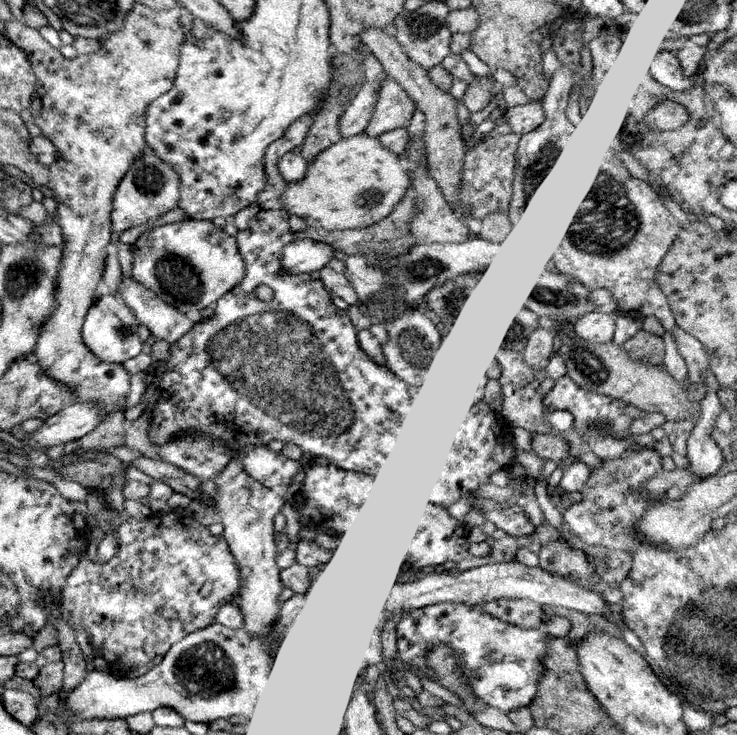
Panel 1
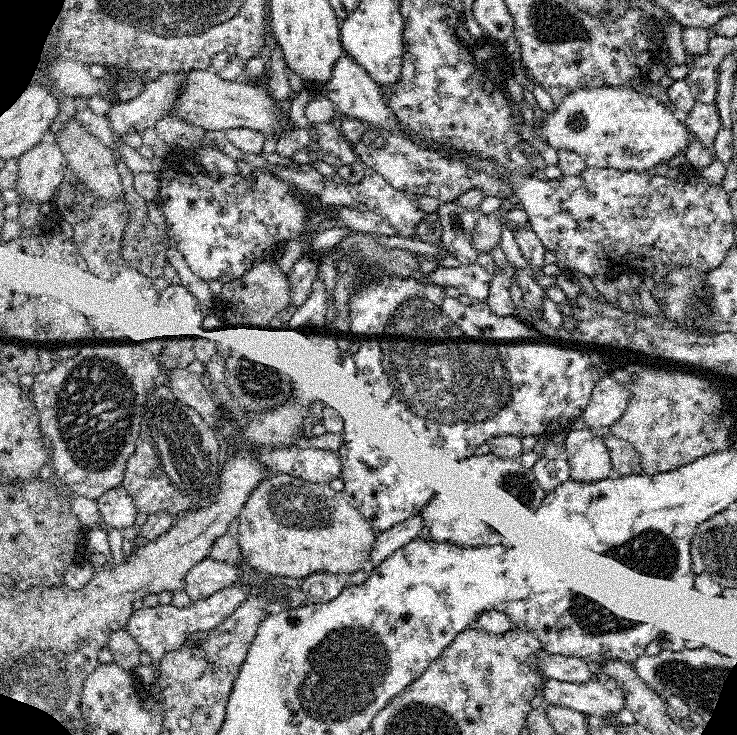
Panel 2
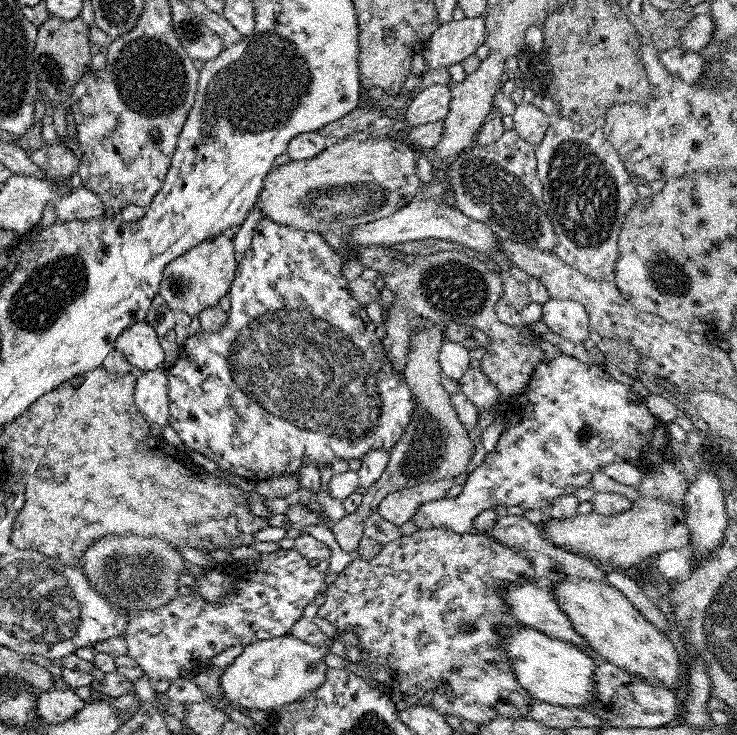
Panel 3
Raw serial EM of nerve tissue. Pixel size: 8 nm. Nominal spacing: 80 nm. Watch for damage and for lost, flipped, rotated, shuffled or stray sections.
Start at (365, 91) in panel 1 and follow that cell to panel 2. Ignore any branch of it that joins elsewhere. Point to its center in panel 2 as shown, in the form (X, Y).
(157, 630)

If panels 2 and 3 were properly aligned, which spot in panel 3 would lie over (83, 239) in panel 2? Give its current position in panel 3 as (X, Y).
(675, 339)

